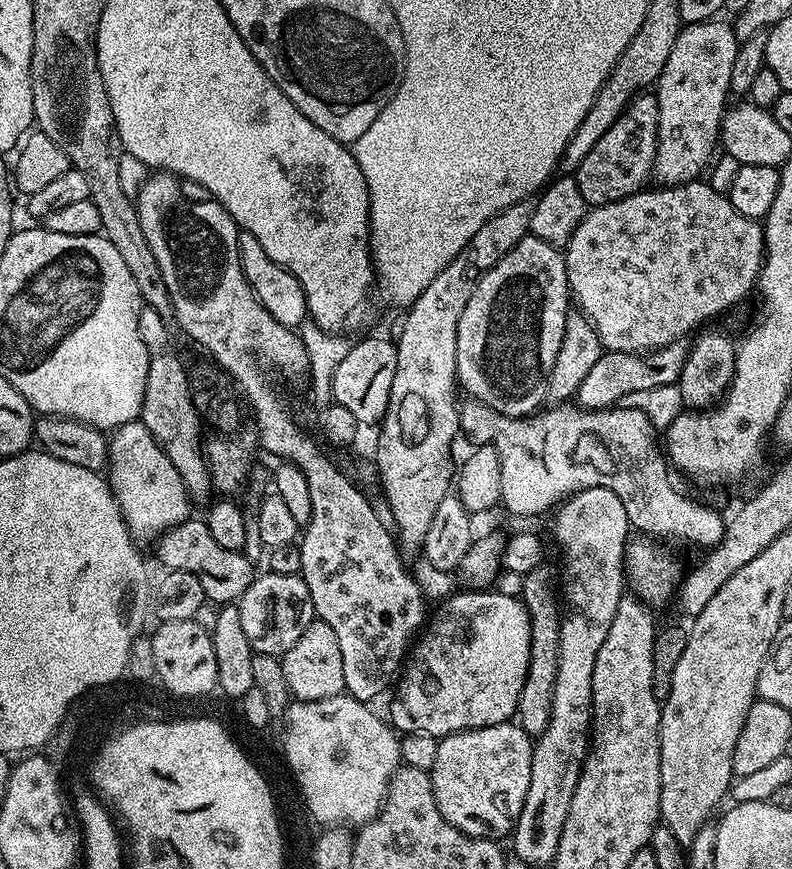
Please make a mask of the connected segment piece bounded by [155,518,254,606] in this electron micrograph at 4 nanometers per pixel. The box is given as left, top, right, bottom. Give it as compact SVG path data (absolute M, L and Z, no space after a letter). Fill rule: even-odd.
M189 518L178 526L169 528L155 545L156 556L170 572L189 572L202 582L205 601L216 603L216 606L228 606L239 601L244 591L252 585L254 571L244 552L226 550L210 538L210 530L203 519Z

